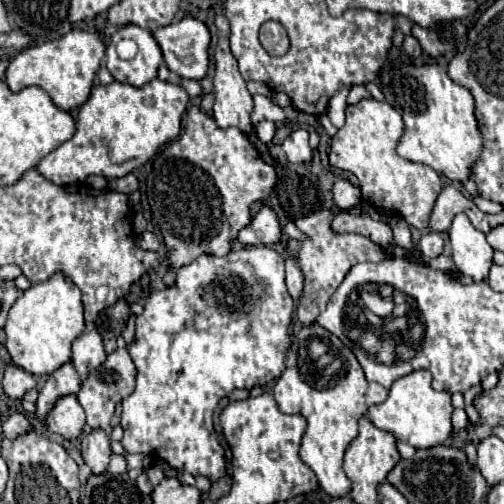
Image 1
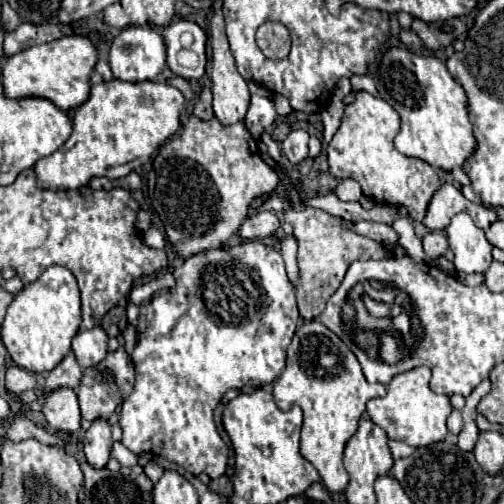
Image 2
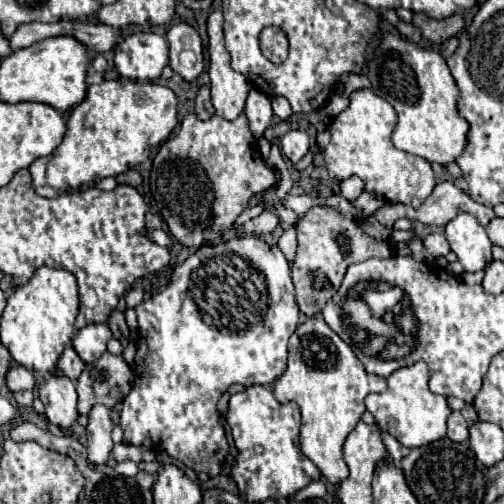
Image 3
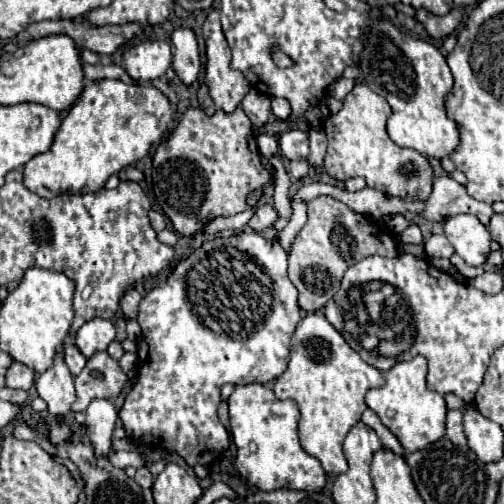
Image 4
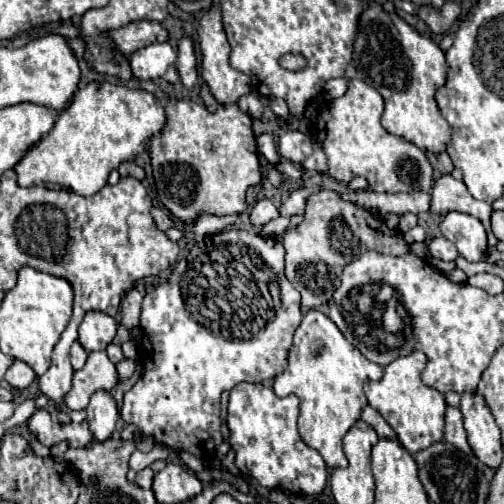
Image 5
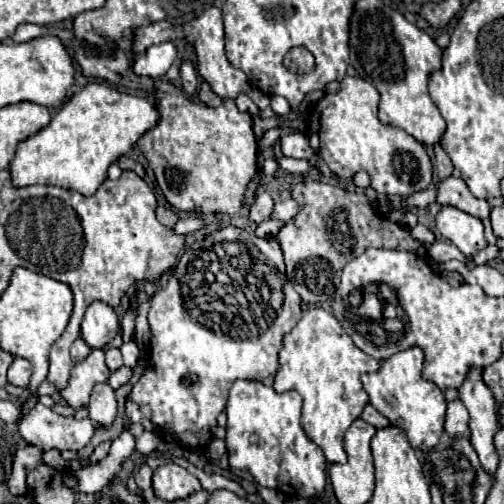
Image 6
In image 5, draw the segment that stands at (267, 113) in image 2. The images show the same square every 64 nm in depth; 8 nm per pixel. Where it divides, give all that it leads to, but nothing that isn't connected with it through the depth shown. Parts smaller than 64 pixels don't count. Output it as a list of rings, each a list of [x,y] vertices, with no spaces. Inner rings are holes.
[[[254,94],[242,96],[242,98],[238,100],[238,106],[240,106],[240,110],[242,110],[242,112],[250,114],[252,118],[260,118],[260,116],[262,116],[262,112],[264,112],[264,108],[266,108],[266,106],[258,100],[258,96],[254,96]]]

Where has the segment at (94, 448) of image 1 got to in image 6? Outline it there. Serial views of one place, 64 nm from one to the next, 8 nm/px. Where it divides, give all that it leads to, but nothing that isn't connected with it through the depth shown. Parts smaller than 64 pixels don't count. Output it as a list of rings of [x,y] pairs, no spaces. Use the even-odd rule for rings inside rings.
[[[108,382],[96,384],[96,388],[92,390],[92,396],[90,396],[88,412],[90,412],[90,420],[96,426],[110,426],[114,422],[116,398],[114,398],[114,390],[110,388]]]

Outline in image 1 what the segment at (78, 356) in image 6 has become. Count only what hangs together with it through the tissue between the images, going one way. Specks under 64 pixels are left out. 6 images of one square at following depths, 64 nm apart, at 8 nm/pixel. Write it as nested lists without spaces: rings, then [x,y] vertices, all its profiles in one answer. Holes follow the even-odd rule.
[[[72,360],[68,364],[64,364],[64,368],[58,368],[56,372],[52,372],[44,384],[44,388],[40,390],[40,396],[38,396],[38,418],[44,420],[46,414],[50,412],[50,406],[54,406],[54,402],[60,398],[60,396],[66,396],[66,394],[76,394],[80,390],[80,376],[72,364]]]

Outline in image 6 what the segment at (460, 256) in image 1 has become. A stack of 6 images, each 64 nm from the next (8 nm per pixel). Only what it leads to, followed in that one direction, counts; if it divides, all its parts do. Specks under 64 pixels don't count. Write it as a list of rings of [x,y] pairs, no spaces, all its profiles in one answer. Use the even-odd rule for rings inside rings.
[[[442,206],[440,212],[436,214],[436,228],[446,240],[456,244],[466,256],[472,256],[488,246],[480,218],[474,218],[458,208]]]

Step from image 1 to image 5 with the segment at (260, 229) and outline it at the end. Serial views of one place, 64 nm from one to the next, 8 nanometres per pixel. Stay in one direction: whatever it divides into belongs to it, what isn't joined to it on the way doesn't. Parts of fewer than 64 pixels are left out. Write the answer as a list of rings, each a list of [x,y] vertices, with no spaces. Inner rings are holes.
[[[260,198],[260,200],[252,206],[252,210],[250,210],[250,222],[252,222],[256,228],[262,228],[268,220],[272,220],[272,218],[276,218],[276,216],[278,216],[278,208],[276,208],[274,202],[268,200],[268,198]]]

